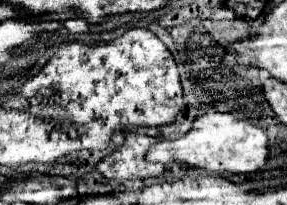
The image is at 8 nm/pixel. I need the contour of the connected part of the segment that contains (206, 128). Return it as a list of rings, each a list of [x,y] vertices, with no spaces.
[[[207,112],[199,116],[193,122],[193,128],[177,138],[177,140],[159,140],[155,148],[149,150],[147,156],[149,162],[159,162],[159,164],[169,164],[169,162],[183,162],[191,168],[205,170],[209,174],[249,174],[259,168],[263,168],[269,160],[269,148],[267,148],[267,134],[247,122],[231,116],[229,112]]]

